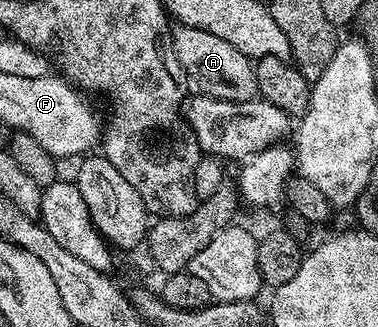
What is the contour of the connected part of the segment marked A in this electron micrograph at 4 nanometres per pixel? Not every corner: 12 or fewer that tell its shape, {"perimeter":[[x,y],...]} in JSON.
{"perimeter":[[172,25],[169,53],[200,95],[249,102],[252,59],[201,28]]}

